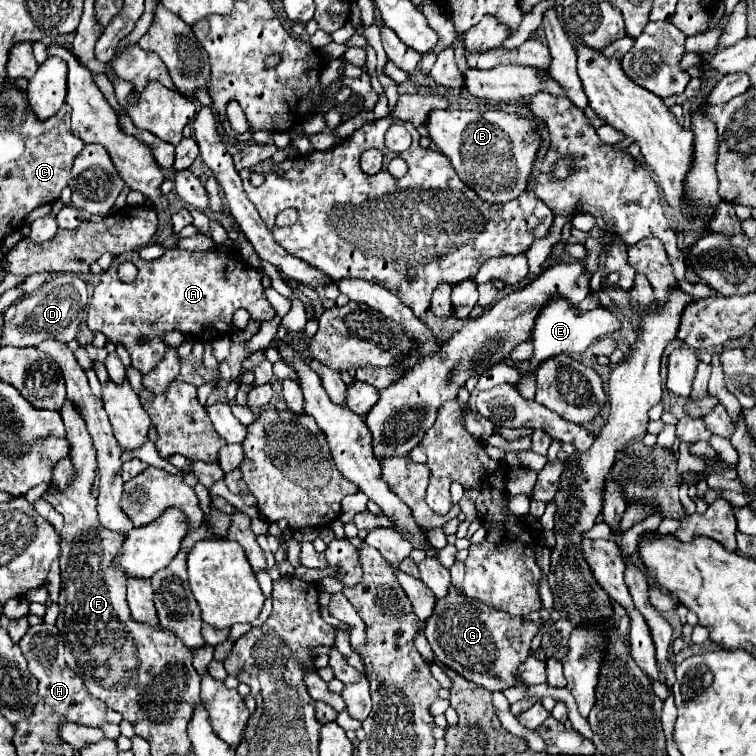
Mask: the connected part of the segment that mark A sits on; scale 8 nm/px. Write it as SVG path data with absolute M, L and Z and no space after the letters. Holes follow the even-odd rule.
M172 248L152 262L138 258L138 252L126 252L114 258L94 288L86 322L92 332L102 332L110 342L124 344L132 356L132 366L146 374L164 356L164 332L178 330L196 340L210 340L230 330L232 314L238 308L246 308L250 316L260 322L274 318L274 310L264 296L260 272L246 266L236 252L222 254L218 250L190 252ZM126 260L138 268L132 284L124 284L118 278L118 264Z

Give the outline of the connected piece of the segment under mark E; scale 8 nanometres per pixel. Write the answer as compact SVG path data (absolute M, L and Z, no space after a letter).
M552 302L552 306L546 306L540 312L540 318L536 318L536 330L532 332L532 342L534 342L536 350L534 350L534 358L530 360L531 369L520 379L517 386L518 391L525 399L534 400L536 391L535 370L541 361L552 358L556 354L562 354L562 352L584 352L598 338L610 336L616 330L620 330L620 320L614 314L610 314L608 310L596 308L592 312L576 316L574 306L568 306L568 302Z

